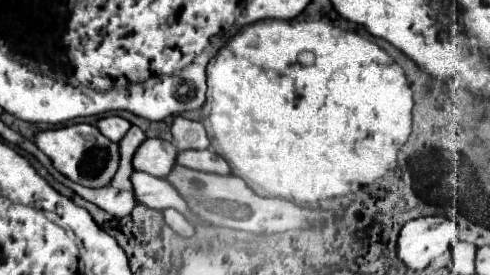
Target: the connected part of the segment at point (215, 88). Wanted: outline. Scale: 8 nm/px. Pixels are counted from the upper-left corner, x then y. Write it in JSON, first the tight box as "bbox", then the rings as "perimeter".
{"bbox":[208,21,412,203],"perimeter":[[[258,21],[246,25],[218,55],[208,63],[208,91],[210,91],[210,125],[214,137],[224,149],[224,157],[230,167],[244,179],[252,179],[258,187],[268,191],[272,197],[282,197],[296,203],[316,203],[320,199],[330,199],[338,195],[348,195],[364,185],[374,183],[384,177],[386,171],[396,163],[400,147],[406,143],[412,127],[412,89],[404,77],[404,71],[392,57],[380,49],[374,41],[364,39],[352,31],[344,31],[324,21]]]}

